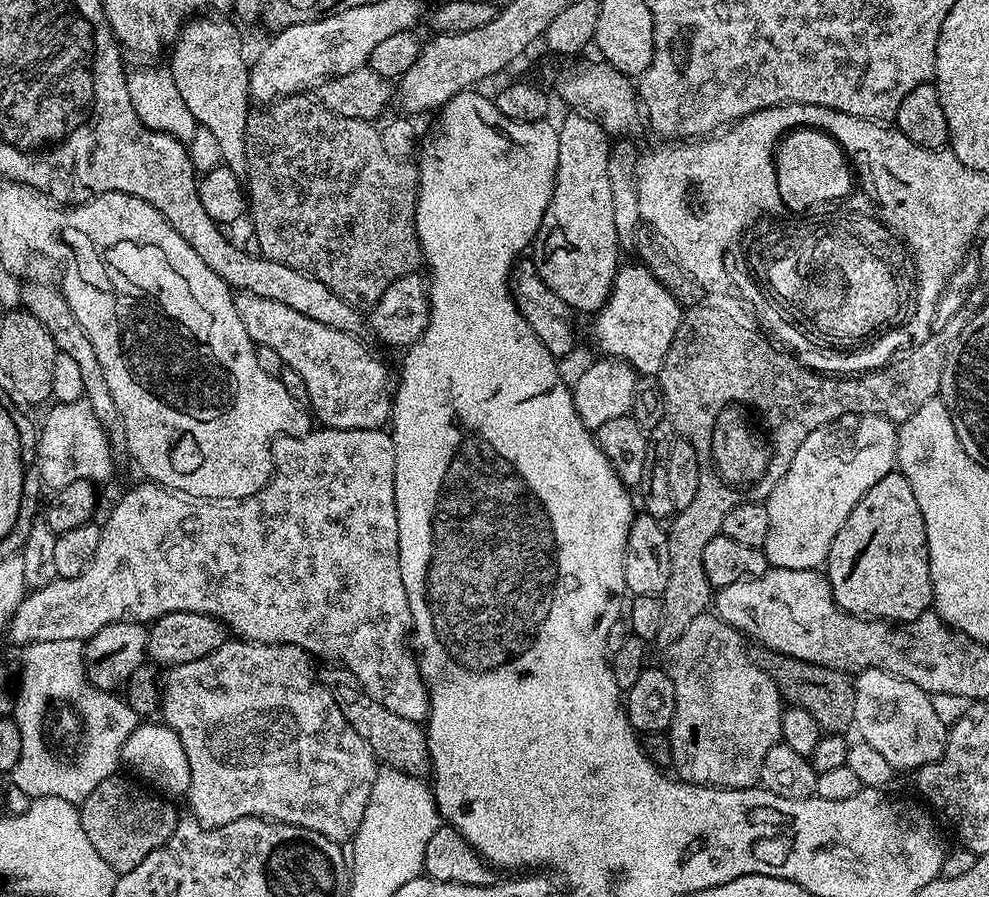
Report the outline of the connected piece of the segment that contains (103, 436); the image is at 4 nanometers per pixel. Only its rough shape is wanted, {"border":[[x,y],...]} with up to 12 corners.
{"border":[[88,400],[55,403],[36,450],[51,491],[106,481],[115,455]]}

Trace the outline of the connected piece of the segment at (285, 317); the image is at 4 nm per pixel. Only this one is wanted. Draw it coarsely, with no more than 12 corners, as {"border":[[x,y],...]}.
{"border":[[236,292],[255,345],[306,382],[323,427],[389,423],[382,361],[350,332]]}

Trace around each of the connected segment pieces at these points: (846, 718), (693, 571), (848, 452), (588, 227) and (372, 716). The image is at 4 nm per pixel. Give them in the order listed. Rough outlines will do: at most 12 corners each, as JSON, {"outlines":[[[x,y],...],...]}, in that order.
{"outlines":[[[751,649],[791,707],[828,734],[854,725],[853,677]],[[708,468],[690,506],[673,515],[670,582],[662,597],[668,649],[705,615],[714,589],[702,550],[738,494]],[[861,415],[798,446],[769,493],[764,557],[819,569],[896,468],[897,425]],[[558,124],[558,170],[536,272],[595,314],[622,260],[609,133]],[[363,688],[335,689],[338,710],[377,761],[430,772],[427,731]]]}

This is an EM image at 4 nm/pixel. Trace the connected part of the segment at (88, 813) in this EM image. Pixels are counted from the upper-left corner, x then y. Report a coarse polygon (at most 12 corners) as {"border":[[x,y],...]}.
{"border":[[114,774],[79,809],[90,846],[134,870],[171,838],[175,803]]}

